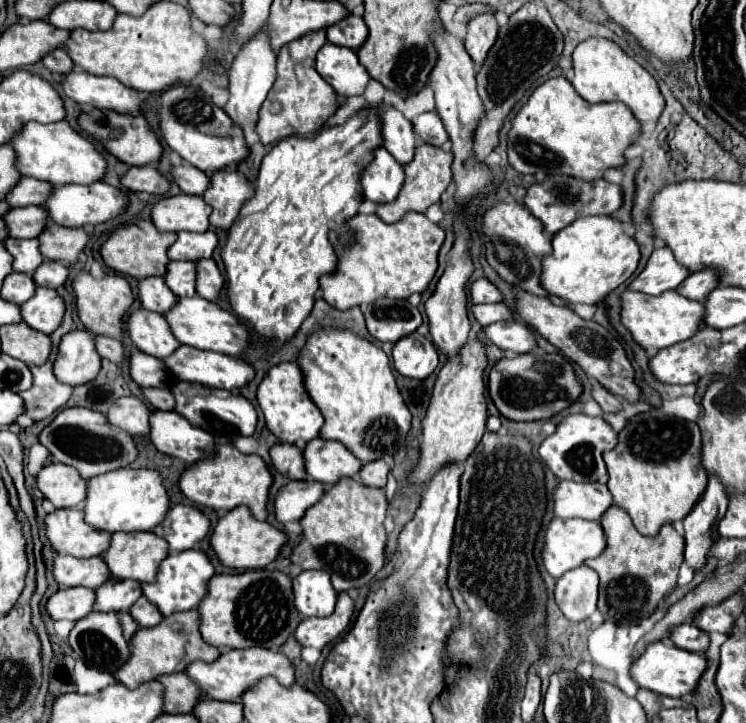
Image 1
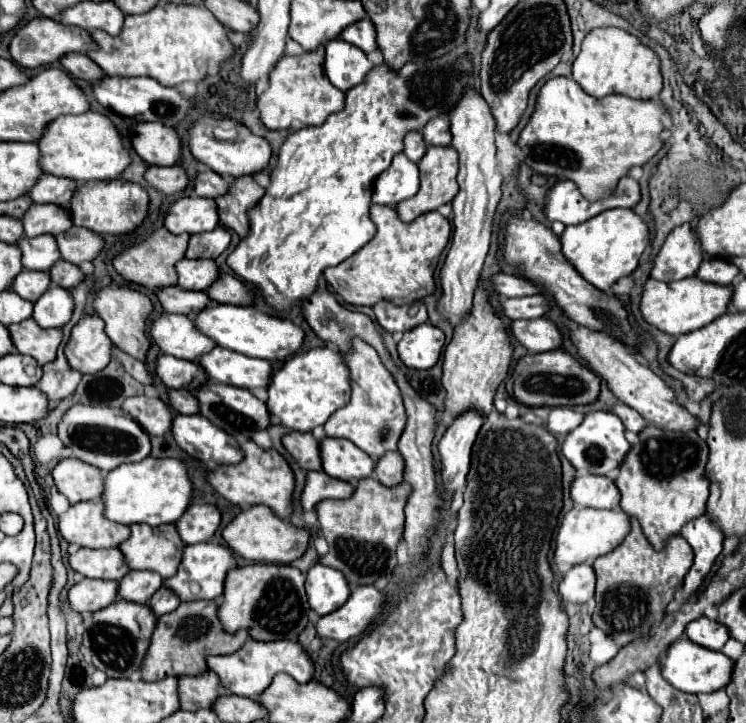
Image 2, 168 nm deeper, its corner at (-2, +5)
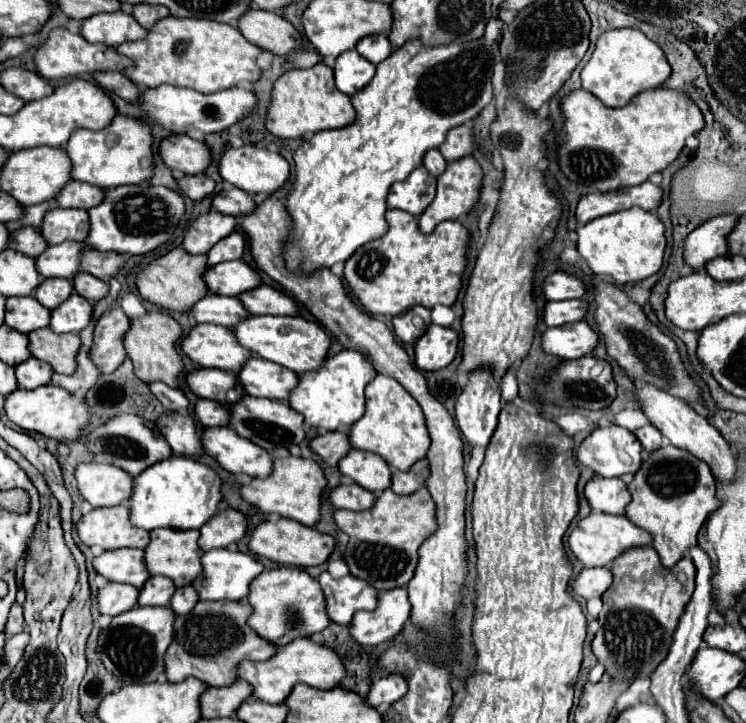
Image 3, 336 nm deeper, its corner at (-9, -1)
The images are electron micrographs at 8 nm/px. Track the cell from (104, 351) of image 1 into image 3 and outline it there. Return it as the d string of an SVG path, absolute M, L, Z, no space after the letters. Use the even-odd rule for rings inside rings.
M151 382L149 388L155 394L155 398L165 406L165 410L185 410L189 406L187 398L177 388L169 388L167 384L161 382Z

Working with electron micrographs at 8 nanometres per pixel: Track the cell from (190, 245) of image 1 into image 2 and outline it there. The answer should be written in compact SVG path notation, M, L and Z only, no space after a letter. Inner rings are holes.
M222 226L206 234L194 234L190 238L186 258L212 258L216 260L230 244L230 232Z

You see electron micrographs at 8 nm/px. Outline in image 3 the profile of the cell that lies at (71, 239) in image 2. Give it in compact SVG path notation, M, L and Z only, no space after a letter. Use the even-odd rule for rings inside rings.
M85 248L85 252L81 252L81 270L97 278L115 276L123 262L125 258L117 252L97 252L93 248Z

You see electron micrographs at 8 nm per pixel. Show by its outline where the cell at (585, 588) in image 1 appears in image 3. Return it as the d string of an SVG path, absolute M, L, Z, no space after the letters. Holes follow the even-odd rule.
M601 566L601 568L583 568L579 576L573 582L573 592L581 596L583 600L591 598L601 598L603 592L611 586L611 570Z

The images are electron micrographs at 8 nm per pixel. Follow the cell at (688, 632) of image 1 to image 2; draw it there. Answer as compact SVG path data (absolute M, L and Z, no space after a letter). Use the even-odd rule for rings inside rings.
M704 616L690 622L686 626L686 634L688 634L688 638L692 642L696 642L696 644L700 644L704 648L710 648L710 650L722 650L722 646L730 638L728 628L724 624L708 620Z

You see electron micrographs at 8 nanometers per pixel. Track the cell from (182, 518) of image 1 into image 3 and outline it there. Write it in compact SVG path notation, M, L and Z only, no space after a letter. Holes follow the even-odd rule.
M225 508L209 520L209 524L201 526L201 536L199 536L199 546L203 552L213 550L213 548L225 548L231 542L237 542L243 538L247 530L247 518L233 508Z

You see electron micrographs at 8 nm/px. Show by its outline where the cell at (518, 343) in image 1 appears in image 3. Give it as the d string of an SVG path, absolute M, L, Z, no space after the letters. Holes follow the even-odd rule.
M573 322L557 328L547 328L541 334L541 348L547 354L559 356L563 360L573 360L591 354L597 340L597 332L587 322Z

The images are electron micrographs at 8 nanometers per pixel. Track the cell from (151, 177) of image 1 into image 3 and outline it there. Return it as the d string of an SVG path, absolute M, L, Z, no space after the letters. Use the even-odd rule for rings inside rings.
M205 174L179 176L177 184L179 184L183 196L187 196L191 200L203 200L205 196L209 196L215 190L215 182L211 178L207 178Z

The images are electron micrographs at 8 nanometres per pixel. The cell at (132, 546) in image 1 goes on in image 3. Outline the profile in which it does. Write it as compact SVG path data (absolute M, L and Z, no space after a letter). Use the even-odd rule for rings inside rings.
M157 528L151 532L151 542L145 548L145 566L149 570L151 576L167 576L175 582L177 588L191 584L193 578L201 572L201 554L203 550L197 544L199 538L199 530L189 530L189 532L181 532L181 530L171 530L171 528Z

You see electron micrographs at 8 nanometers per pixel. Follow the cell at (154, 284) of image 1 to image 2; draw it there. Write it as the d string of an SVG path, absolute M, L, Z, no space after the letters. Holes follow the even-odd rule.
M180 286L156 290L156 296L162 302L166 312L184 314L184 316L196 316L200 310L204 310L206 306L210 306L214 302L206 292L182 290Z

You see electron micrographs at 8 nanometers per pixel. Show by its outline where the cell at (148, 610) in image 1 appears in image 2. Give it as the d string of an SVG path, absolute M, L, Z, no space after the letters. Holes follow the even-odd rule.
M162 586L162 590L158 590L158 594L154 594L152 598L150 598L150 608L154 610L154 614L156 616L162 616L162 614L166 614L166 612L172 612L174 608L178 608L178 604L180 604L180 598L178 598L178 594L176 592L172 592L170 588L166 588L166 586Z

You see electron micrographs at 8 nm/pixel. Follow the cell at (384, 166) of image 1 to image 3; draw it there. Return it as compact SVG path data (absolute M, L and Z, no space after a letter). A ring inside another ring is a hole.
M415 168L405 180L395 182L387 196L387 206L419 216L435 198L435 178L423 168Z

